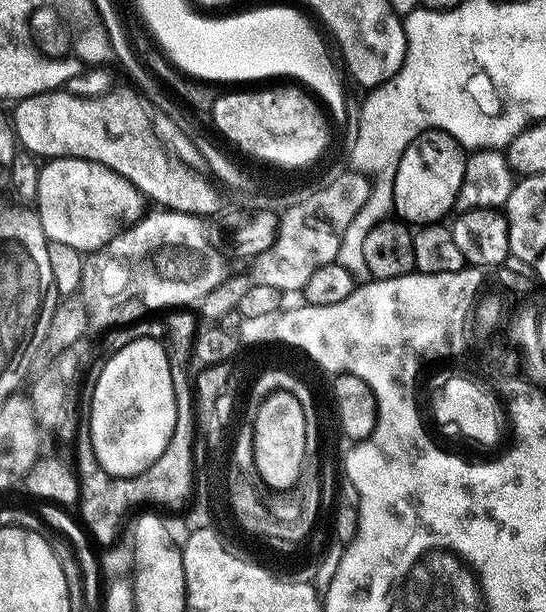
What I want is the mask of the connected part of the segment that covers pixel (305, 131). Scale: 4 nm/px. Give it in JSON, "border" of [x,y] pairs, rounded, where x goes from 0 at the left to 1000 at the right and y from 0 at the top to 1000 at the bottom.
{"border":[[[496,141],[476,142],[482,144],[476,150],[410,149],[385,180],[383,194],[394,201],[396,212],[419,234],[432,235],[452,255],[469,255],[471,260],[484,261],[489,268],[505,268],[511,275],[555,275],[560,268],[573,266],[599,242],[601,191],[586,165],[548,141],[533,141],[540,144],[489,142]]]}

